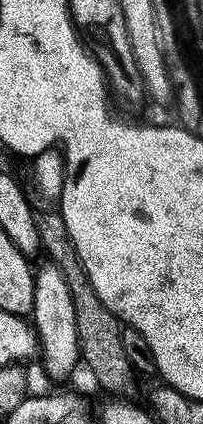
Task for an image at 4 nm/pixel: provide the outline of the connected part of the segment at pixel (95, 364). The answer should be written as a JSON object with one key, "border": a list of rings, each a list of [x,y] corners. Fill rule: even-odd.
{"border":[[[39,194],[32,197],[32,206],[34,208],[34,223],[39,231],[40,247],[45,254],[47,252],[48,261],[56,263],[61,268],[61,274],[65,277],[70,294],[73,296],[74,311],[77,315],[80,357],[84,367],[87,366],[96,382],[105,391],[111,393],[108,395],[127,400],[134,399],[138,379],[135,370],[129,364],[128,357],[125,356],[121,324],[93,292],[88,274],[80,262],[80,257],[77,256],[68,229],[65,228],[63,214],[60,213],[56,205]]]}

